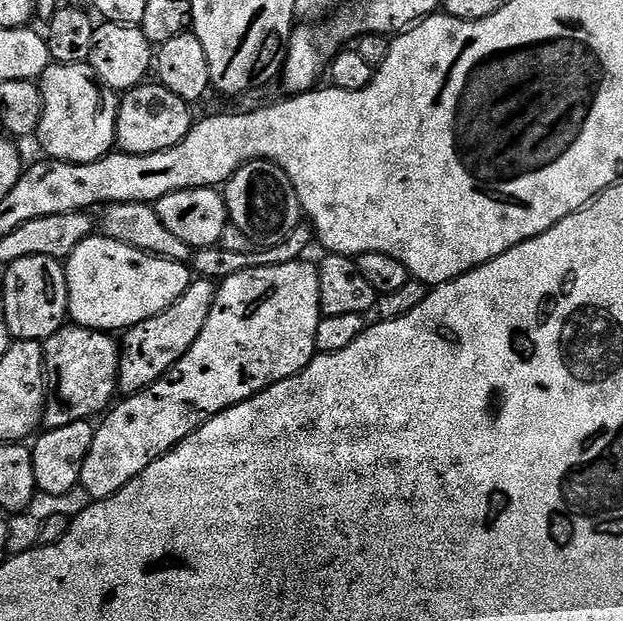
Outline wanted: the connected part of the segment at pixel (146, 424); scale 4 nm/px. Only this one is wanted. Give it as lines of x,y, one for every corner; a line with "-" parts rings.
307,260
280,266
258,266
222,279
218,283
213,306
209,308
205,328
201,328
189,352
185,352
185,356
181,356
181,360
161,380
139,394
124,397
120,406
112,405
102,419
104,422
95,426
93,448
89,448
85,468
81,468
81,489
89,492
92,500
116,494
138,474
145,472
149,464
174,450
177,443
203,425
205,416
219,414
238,402
268,390
281,380
300,374
317,353
315,341
320,317
319,271
312,263
310,266

